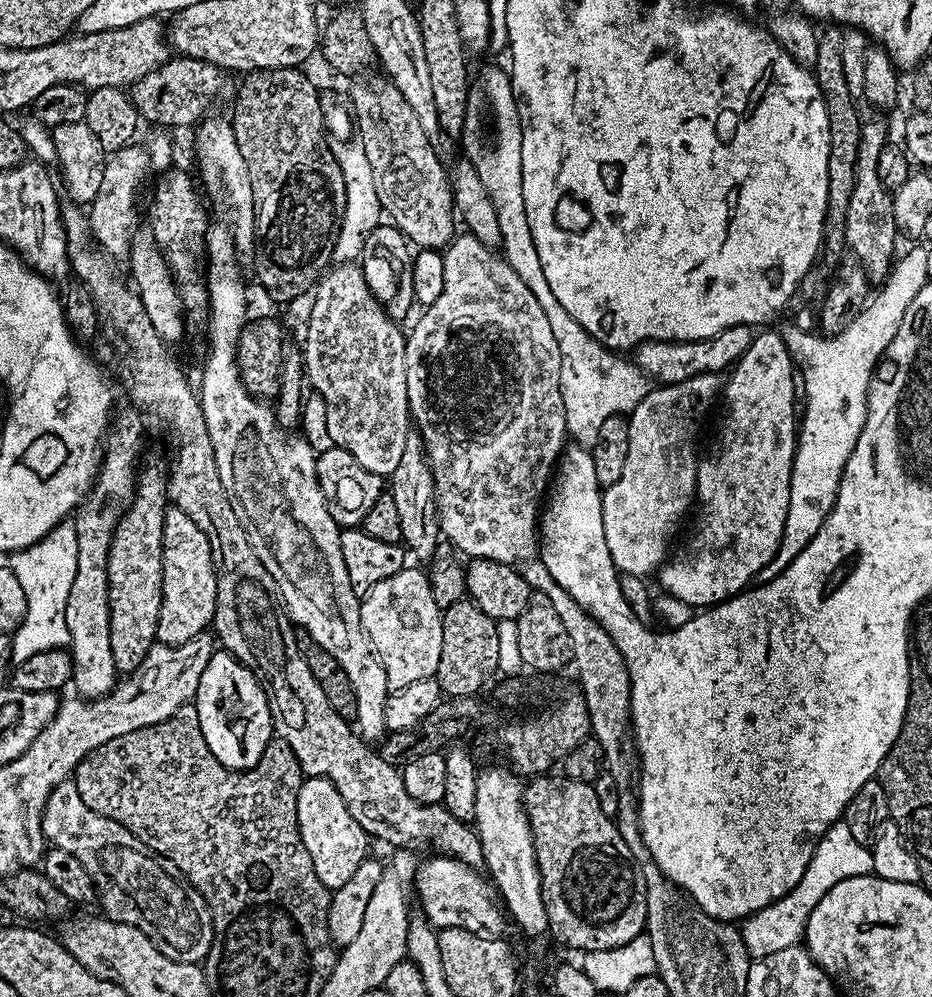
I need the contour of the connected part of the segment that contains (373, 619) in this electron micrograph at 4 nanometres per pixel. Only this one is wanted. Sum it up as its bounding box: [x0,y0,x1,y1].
[360,566,442,692]

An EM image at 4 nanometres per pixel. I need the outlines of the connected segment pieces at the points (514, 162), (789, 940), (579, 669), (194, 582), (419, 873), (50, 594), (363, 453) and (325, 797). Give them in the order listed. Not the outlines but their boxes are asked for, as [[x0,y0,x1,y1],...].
[[460,71,650,442],[740,822,874,957],[522,562,648,858],[156,506,216,646],[414,854,506,937],[10,522,78,665],[302,263,410,478],[298,776,369,890]]

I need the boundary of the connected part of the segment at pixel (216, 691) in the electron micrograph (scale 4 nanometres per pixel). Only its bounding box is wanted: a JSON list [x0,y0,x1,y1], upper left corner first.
[194,651,274,770]

